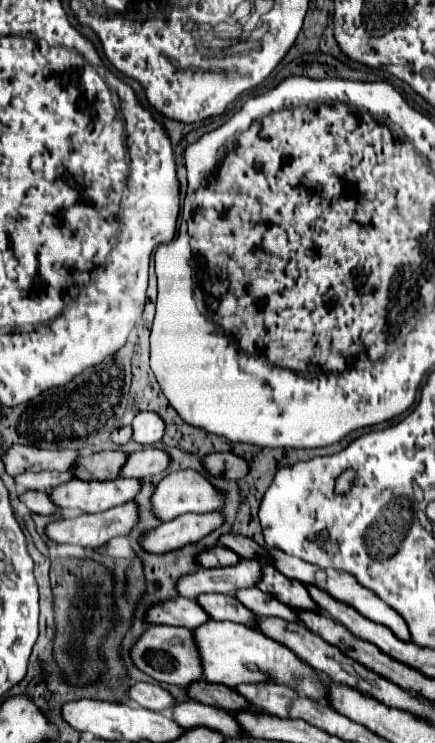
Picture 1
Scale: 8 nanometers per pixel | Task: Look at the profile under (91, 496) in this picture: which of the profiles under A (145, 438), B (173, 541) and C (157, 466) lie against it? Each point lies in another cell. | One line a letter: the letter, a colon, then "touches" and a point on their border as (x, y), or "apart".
A: apart
B: apart
C: touches (130, 478)

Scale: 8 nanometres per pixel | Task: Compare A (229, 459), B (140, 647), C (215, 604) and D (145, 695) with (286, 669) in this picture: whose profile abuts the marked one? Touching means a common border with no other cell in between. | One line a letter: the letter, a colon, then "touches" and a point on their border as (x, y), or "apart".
A: apart
B: touches (197, 654)
C: touches (233, 622)
D: apart

